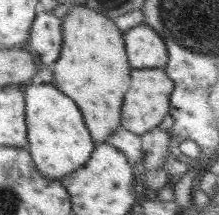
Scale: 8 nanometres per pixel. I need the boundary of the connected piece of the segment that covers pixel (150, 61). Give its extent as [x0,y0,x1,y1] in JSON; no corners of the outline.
[122,23,168,69]

